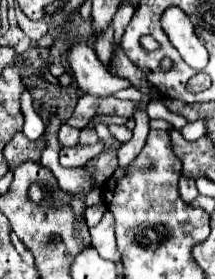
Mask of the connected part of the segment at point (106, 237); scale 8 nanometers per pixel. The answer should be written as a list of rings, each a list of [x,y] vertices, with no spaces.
[[[110,211],[104,213],[102,221],[96,227],[90,227],[90,237],[92,237],[92,247],[110,261],[120,261],[118,247],[114,243],[114,217]]]

